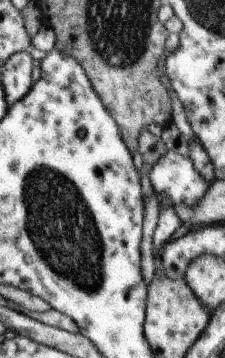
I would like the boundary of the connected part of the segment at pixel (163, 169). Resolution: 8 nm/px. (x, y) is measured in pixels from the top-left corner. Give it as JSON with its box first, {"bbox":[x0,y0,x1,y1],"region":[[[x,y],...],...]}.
{"bbox":[149,150,209,206],"region":[[[167,150],[156,164],[152,164],[149,178],[154,190],[168,196],[173,206],[200,204],[209,186],[208,182],[196,172],[189,158],[172,150]]]}

